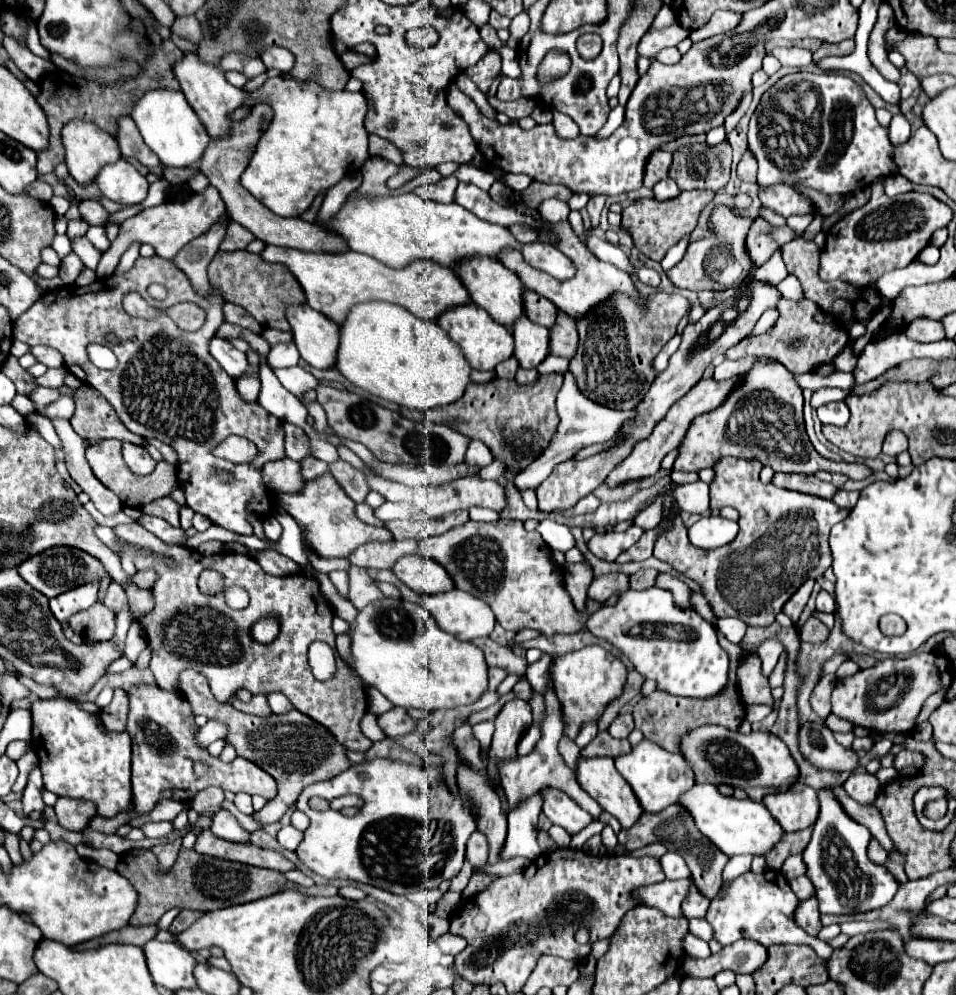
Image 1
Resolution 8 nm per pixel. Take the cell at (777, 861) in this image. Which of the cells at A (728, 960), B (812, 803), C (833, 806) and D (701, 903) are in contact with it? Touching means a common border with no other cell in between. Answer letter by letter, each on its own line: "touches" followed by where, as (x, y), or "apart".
A: apart
B: touches (799, 829)
C: touches (809, 841)
D: apart

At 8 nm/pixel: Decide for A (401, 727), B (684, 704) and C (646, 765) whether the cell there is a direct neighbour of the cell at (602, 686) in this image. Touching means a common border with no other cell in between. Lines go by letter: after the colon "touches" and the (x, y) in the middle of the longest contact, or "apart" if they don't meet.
A: apart
B: apart
C: apart

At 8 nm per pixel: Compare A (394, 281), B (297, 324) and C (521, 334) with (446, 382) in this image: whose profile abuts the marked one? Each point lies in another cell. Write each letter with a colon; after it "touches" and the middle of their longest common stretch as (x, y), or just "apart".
A: touches (390, 303)
B: touches (337, 345)
C: apart

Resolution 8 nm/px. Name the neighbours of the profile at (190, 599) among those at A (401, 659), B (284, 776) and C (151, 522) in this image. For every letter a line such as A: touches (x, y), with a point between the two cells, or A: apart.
A: touches (357, 675)
B: touches (207, 682)
C: touches (158, 537)

